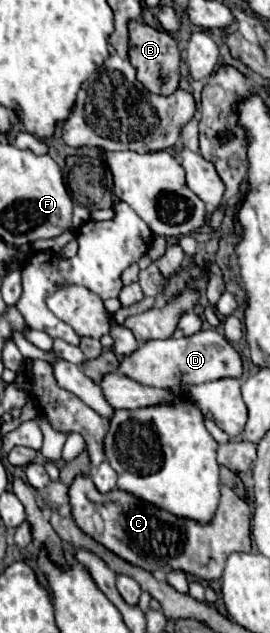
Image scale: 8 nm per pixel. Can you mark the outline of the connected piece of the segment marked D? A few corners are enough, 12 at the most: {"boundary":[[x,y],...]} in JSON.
{"boundary":[[214,329],[156,339],[116,369],[146,387],[242,375]]}

